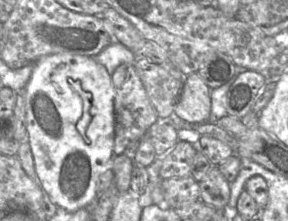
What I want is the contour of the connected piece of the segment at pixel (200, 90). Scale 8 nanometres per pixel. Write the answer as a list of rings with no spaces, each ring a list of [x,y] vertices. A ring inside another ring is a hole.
[[[196,72],[183,82],[182,93],[175,107],[175,114],[191,123],[207,122],[211,118],[211,89]]]

